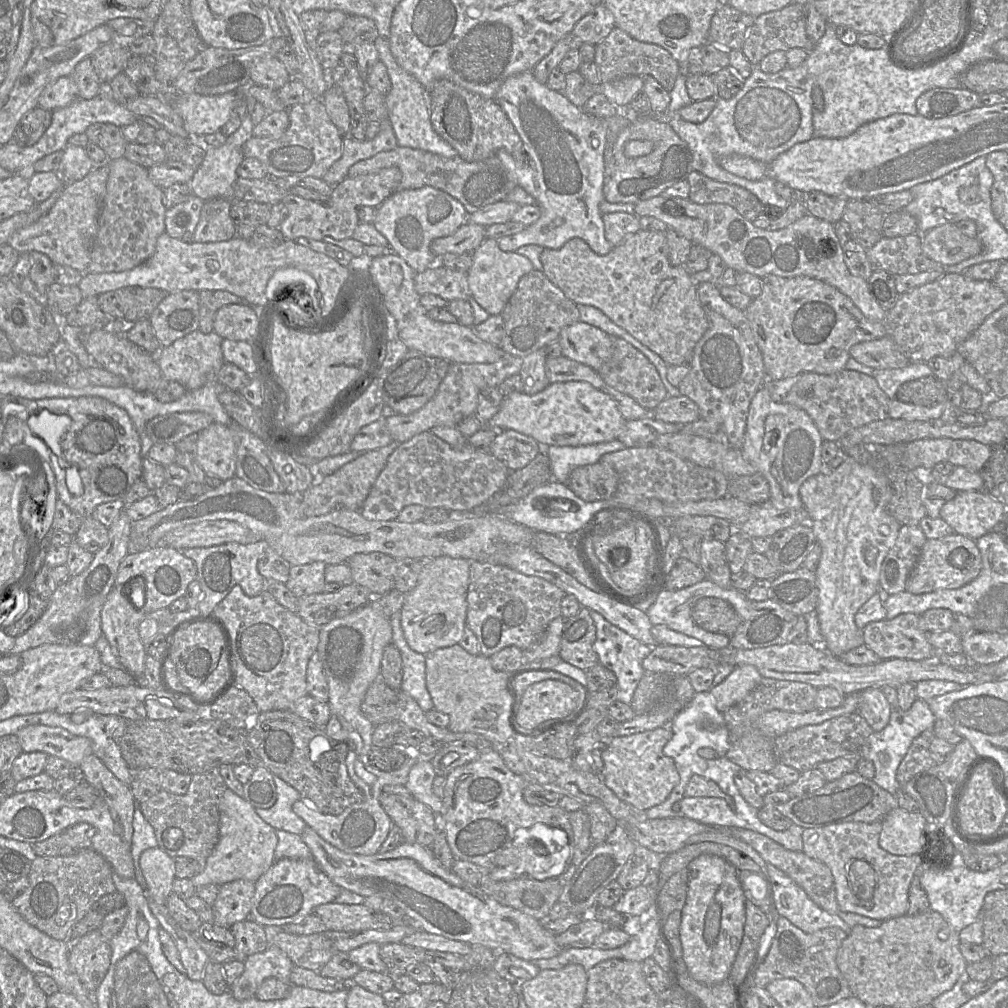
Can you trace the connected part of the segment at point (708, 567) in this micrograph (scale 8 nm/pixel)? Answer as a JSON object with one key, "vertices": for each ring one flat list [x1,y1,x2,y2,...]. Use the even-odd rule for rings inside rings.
{"vertices":[[702,539,700,566,707,580,723,589,732,588,732,574,726,559,725,543,714,539]]}

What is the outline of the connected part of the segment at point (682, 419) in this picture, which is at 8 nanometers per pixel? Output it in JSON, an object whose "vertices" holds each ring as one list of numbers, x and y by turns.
{"vertices":[[668,395,651,414,657,420,674,424,692,423,700,417,697,404,683,395,678,397]]}

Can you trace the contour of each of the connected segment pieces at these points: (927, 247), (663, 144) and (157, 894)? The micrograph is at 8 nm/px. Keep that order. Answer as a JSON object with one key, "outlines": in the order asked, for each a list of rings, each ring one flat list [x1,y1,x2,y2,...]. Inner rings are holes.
{"outlines":[[[947,223,921,234,921,248,928,258,947,267,979,254,982,245,976,237,964,235,956,223]],[[653,115,638,116,619,133,613,145,613,173,604,183,604,199,610,203,637,204,658,196,677,182,685,180,693,170,691,150,668,122,658,120],[631,140,651,141,653,150,644,156,627,157,624,147]],[[154,847,141,854,139,865,146,881,145,893,148,900,166,905,176,879,174,858,159,847]]]}

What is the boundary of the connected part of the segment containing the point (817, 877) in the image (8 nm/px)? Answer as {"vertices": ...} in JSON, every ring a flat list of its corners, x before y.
{"vertices":[[730,828,730,831,733,837,742,840,755,849,766,863,774,865,787,874,820,908,831,914,837,914,839,906,836,899,834,878,826,864,807,856,803,851,788,850,758,832,744,828]]}

